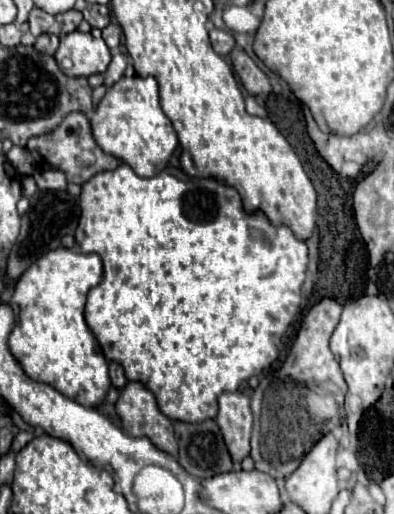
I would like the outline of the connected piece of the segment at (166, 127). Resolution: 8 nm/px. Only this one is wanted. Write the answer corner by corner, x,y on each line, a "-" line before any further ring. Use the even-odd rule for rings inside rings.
121,77
107,89
105,97
91,117
91,129
97,145
127,163
139,177
159,175
177,147
177,133
159,105
159,87
155,77

